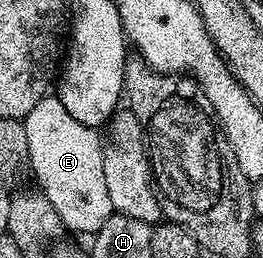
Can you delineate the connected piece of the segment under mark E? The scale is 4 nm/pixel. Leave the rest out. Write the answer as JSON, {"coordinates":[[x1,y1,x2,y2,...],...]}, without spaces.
{"coordinates":[[49,93,37,101,37,105,33,105,25,126,30,168,37,171,42,183,41,190,57,209,57,215,61,217,66,230,99,231,113,213,109,188,105,185,104,140,100,132,73,117,55,93]]}

